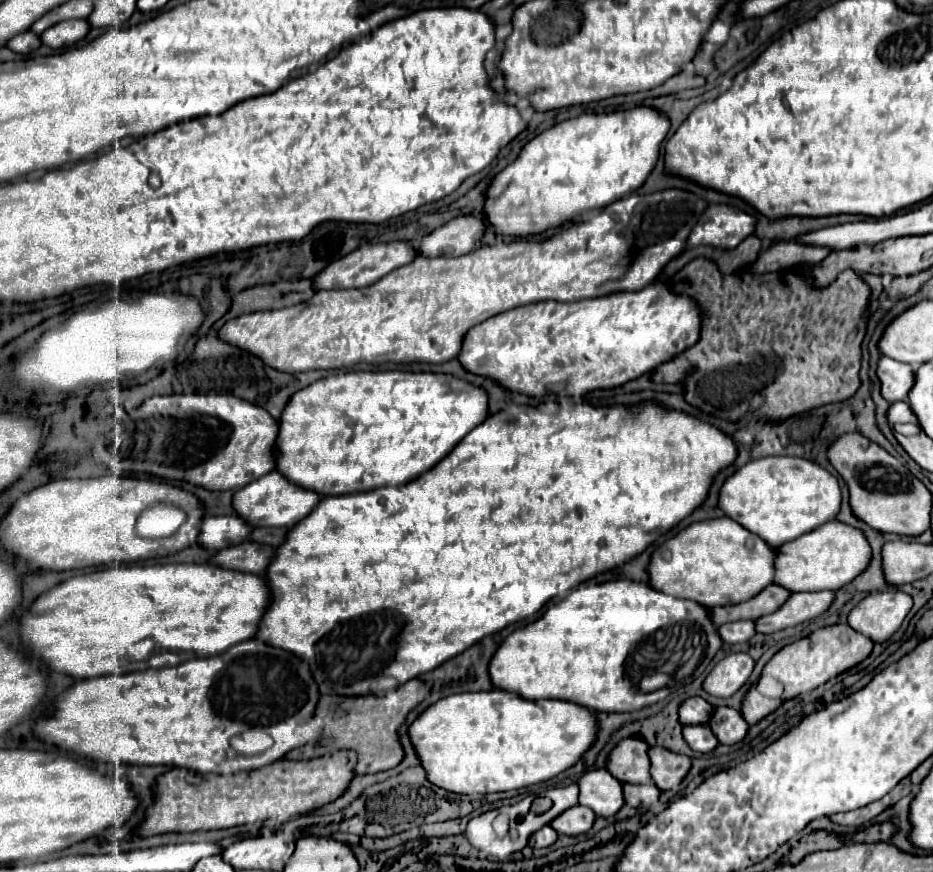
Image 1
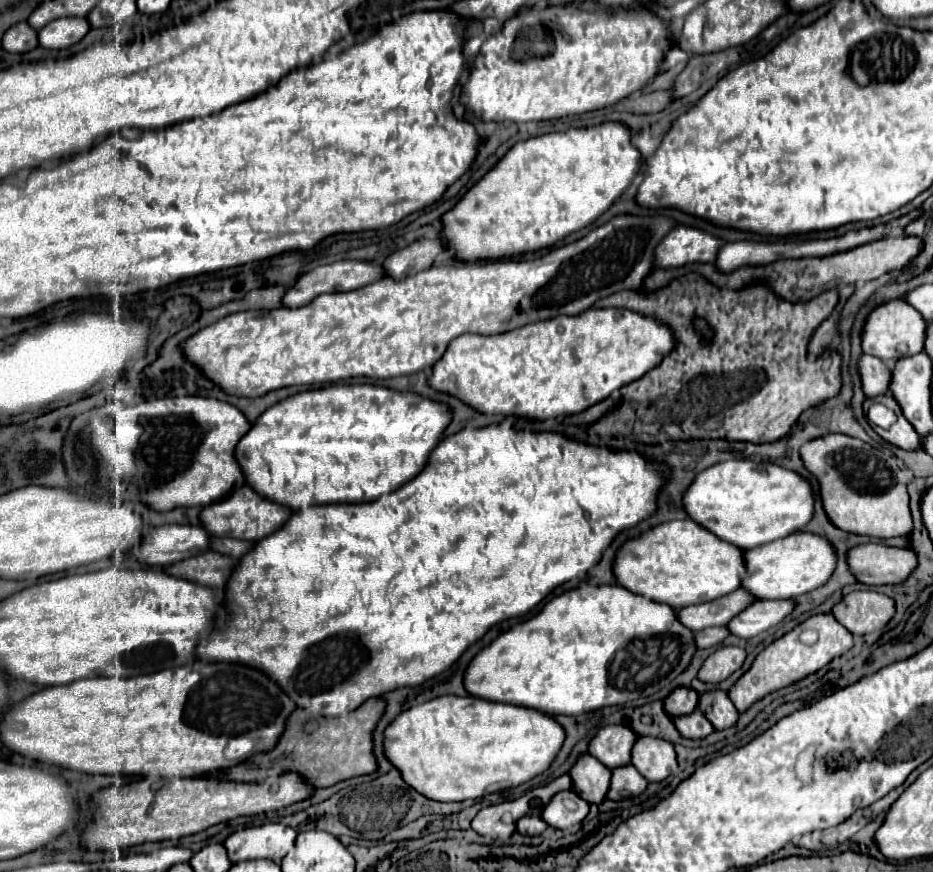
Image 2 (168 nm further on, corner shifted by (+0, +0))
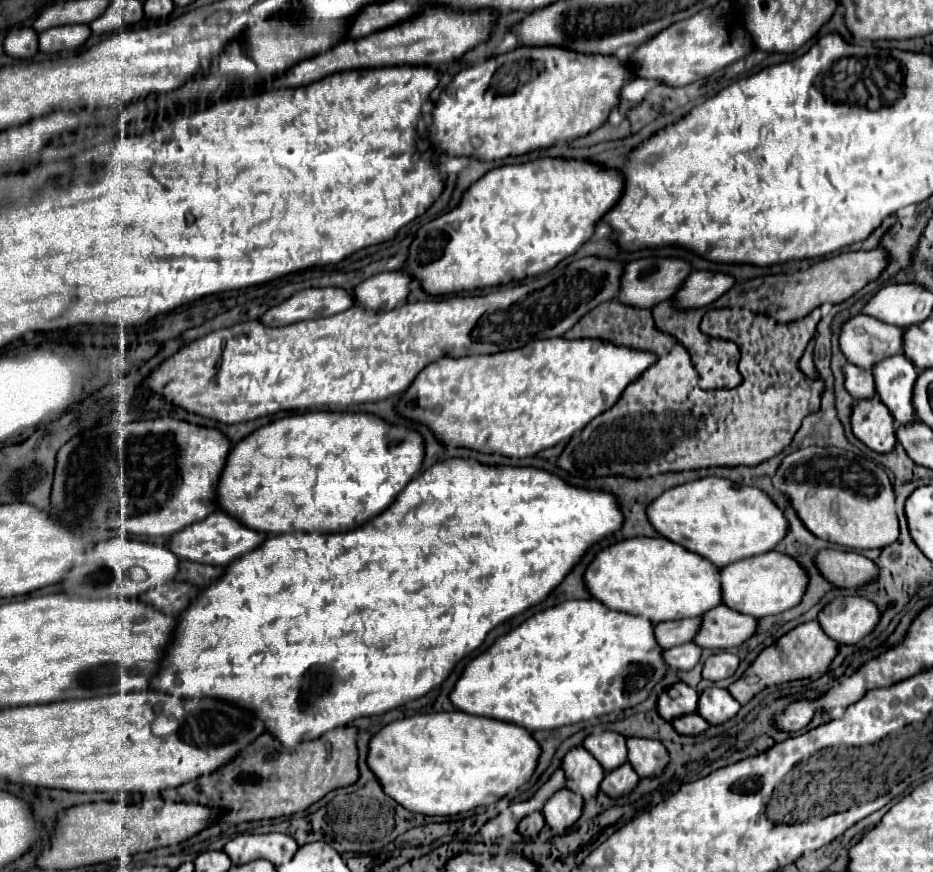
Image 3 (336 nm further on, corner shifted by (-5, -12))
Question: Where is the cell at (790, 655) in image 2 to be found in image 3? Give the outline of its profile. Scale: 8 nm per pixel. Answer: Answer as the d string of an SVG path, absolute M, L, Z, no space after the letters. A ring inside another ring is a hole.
M819 621L803 623L795 627L793 631L789 631L787 635L783 635L775 645L763 649L759 657L753 661L753 665L743 673L743 677L729 687L729 693L733 695L735 701L739 701L741 705L747 705L757 693L761 693L769 685L781 685L781 683L823 673L831 665L831 661L837 657L837 653L839 653L839 643L825 635Z

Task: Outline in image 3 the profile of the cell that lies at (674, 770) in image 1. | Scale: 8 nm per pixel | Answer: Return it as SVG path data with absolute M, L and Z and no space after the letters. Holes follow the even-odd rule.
M627 739L629 747L629 763L641 779L657 777L669 765L669 753L661 741L653 739Z

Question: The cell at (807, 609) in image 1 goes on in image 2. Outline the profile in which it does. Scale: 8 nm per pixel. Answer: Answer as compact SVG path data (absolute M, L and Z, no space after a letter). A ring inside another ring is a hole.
M760 599L760 601L754 601L750 609L744 609L742 613L738 613L738 617L734 617L734 621L726 625L726 629L730 629L730 633L736 637L748 639L780 623L792 611L792 607L794 607L792 601Z

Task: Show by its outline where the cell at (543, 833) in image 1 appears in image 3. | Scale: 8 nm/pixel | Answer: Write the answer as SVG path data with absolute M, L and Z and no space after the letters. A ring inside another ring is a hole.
M531 813L529 817L525 817L521 823L519 823L519 833L523 837L535 837L539 835L539 831L543 829L545 825L545 819L543 819L543 813Z

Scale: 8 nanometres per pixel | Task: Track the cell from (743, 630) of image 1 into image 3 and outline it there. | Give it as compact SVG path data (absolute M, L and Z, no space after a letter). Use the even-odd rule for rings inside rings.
M687 643L687 645L677 645L675 649L667 649L667 663L673 665L673 669L689 671L699 663L701 657L701 647Z

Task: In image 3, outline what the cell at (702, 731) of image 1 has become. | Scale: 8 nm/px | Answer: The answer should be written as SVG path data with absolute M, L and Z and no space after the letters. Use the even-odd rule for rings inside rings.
M693 713L687 717L677 717L677 721L673 721L673 727L681 735L699 735L709 729L707 721L703 721L703 717L699 717L699 713Z

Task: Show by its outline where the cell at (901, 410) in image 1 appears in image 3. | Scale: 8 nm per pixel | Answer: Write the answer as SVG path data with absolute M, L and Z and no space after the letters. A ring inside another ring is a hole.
M879 399L857 401L851 413L855 437L877 453L891 453L897 445L895 419Z

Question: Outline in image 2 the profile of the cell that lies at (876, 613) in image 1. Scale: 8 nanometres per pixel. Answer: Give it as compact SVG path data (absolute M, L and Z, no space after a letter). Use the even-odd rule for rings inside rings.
M852 591L830 611L852 635L874 633L894 617L894 601L876 591Z

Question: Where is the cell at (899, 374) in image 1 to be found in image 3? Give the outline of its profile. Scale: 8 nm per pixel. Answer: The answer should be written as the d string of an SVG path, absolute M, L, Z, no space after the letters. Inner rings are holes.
M847 363L843 367L845 371L845 389L857 399L873 399L877 397L877 389L875 389L875 377L871 371L867 369L859 369L853 363Z

